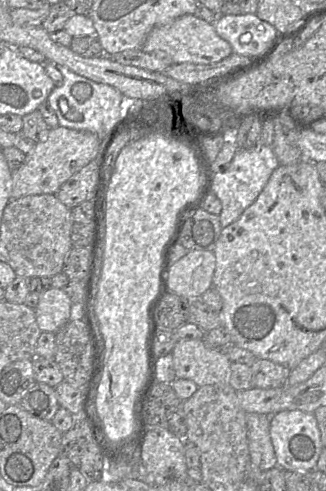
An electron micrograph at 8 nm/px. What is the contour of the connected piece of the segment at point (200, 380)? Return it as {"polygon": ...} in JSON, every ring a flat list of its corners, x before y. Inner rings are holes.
{"polygon":[[202,339,177,340,171,354,176,378,193,381,199,387,229,384,231,361,226,353,208,348]]}

